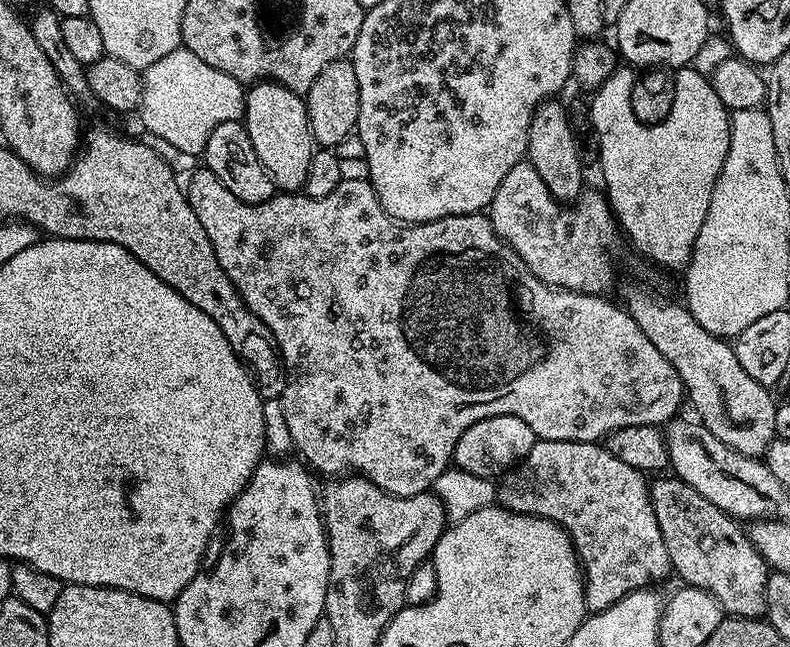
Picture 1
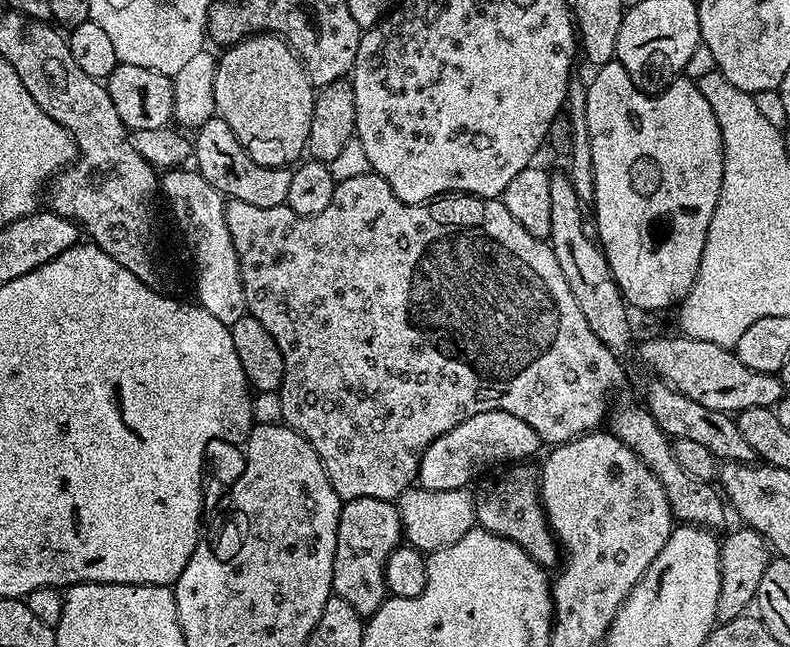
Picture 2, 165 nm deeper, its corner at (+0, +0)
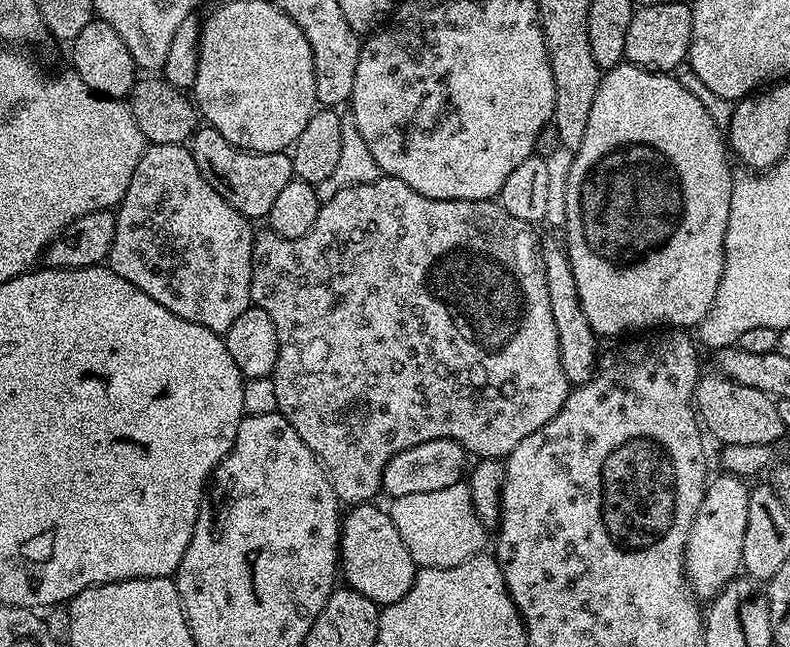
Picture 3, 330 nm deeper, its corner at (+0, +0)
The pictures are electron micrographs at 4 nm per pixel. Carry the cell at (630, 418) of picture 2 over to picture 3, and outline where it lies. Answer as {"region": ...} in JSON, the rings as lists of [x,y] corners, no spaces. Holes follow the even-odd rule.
{"region":[[[545,235],[542,240],[542,251],[546,270],[546,290],[550,290],[550,314],[554,314],[554,326],[558,330],[562,368],[566,370],[569,385],[585,384],[593,376],[598,364],[598,351],[596,352],[598,337],[580,305],[565,245],[561,241],[559,244],[554,237]]]}

